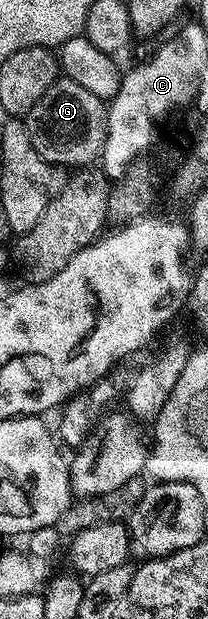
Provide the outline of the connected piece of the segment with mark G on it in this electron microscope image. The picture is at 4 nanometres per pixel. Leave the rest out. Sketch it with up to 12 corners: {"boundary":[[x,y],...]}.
{"boundary":[[59,77],[24,122],[63,169],[104,149],[107,104]]}

